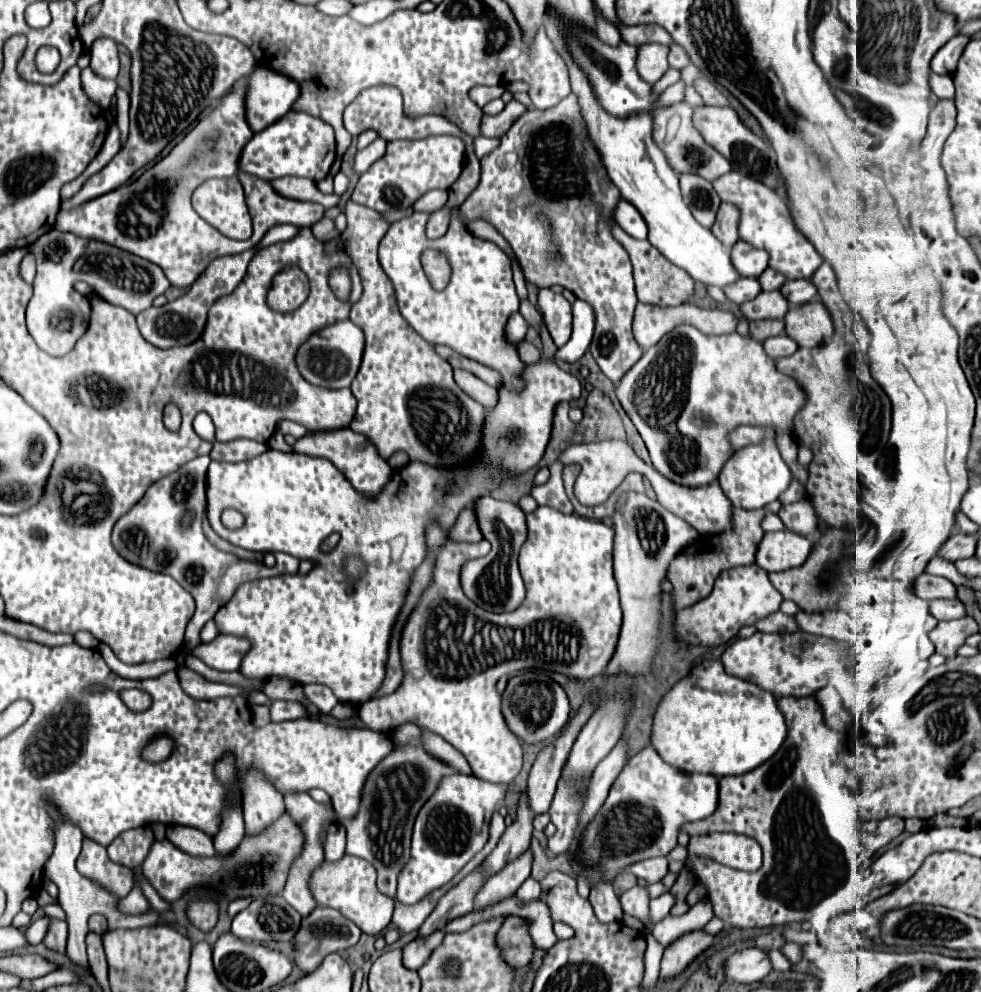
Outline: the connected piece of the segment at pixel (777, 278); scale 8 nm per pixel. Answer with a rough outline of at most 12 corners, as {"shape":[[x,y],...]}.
{"shape":[[766,268],[758,276],[762,290],[780,290],[786,276]]}

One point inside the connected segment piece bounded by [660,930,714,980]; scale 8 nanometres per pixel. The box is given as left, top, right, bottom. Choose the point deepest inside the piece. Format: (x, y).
(677, 957)

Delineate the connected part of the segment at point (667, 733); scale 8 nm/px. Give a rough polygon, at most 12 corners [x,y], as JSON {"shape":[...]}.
{"shape":[[704,660],[658,704],[652,746],[688,774],[778,752],[776,698]]}

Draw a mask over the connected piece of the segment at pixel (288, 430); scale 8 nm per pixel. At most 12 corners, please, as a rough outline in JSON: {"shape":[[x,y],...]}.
{"shape":[[280,422],[282,434],[302,438],[306,428],[298,422]]}

